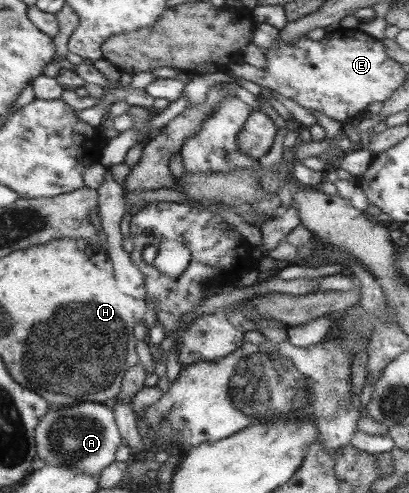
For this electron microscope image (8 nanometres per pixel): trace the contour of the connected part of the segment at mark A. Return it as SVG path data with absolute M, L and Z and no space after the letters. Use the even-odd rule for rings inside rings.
M62 404L46 411L34 428L34 451L44 464L65 466L82 471L86 475L98 476L104 467L112 464L114 452L121 443L110 404Z

